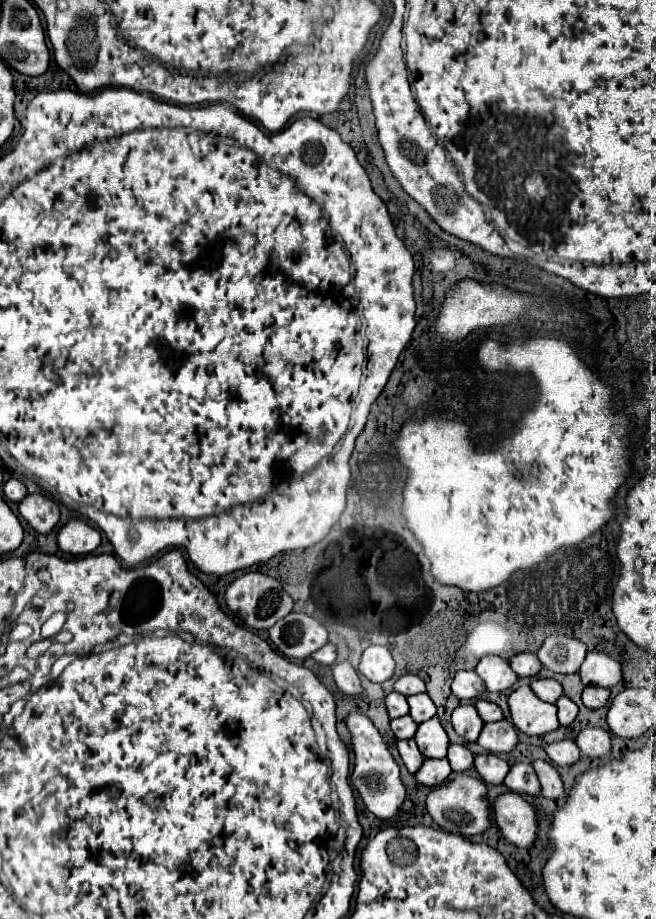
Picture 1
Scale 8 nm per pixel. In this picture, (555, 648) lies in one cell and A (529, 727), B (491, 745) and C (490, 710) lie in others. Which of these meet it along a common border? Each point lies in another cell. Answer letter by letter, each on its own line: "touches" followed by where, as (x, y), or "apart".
A: apart
B: apart
C: apart

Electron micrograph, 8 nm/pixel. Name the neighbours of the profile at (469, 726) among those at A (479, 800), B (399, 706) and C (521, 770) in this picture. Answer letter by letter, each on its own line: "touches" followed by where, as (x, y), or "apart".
A: apart
B: apart
C: apart

